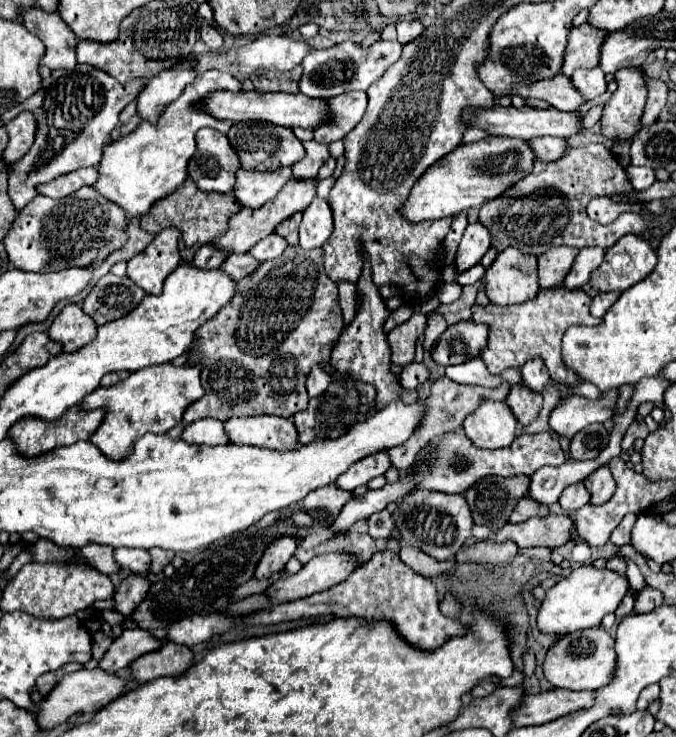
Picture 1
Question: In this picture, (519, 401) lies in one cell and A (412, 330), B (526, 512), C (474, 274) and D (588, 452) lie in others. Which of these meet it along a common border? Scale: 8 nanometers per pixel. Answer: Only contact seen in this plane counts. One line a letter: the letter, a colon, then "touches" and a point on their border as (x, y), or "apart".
A: apart
B: apart
C: apart
D: apart

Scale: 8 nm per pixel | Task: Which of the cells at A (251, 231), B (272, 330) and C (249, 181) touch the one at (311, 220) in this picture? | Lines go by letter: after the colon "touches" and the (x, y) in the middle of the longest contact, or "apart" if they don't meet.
A: touches (309, 203)
B: touches (308, 249)
C: apart

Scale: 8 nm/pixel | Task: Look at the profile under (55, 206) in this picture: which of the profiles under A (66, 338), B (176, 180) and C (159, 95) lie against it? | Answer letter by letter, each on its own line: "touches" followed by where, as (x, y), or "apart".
A: apart
B: touches (111, 201)
C: apart

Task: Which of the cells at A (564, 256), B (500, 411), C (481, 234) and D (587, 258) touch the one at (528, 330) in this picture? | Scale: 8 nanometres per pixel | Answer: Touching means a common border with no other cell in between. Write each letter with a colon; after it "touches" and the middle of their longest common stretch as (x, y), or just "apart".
A: touches (550, 288)
B: apart
C: apart
D: touches (570, 289)

